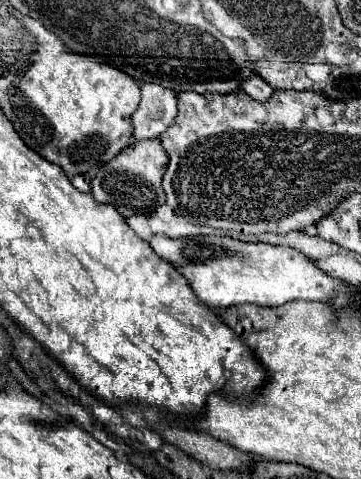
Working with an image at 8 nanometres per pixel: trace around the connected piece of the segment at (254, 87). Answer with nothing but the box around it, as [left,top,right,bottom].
[244,78,274,102]

